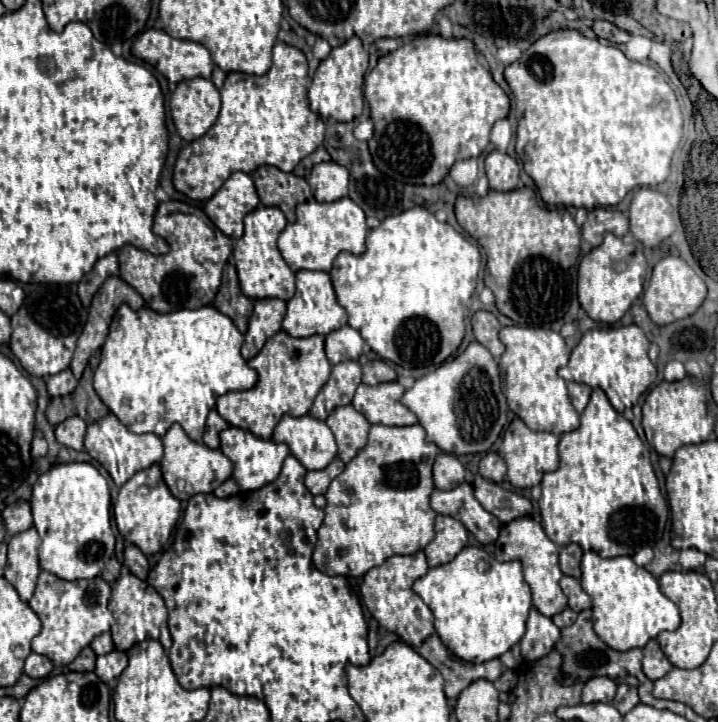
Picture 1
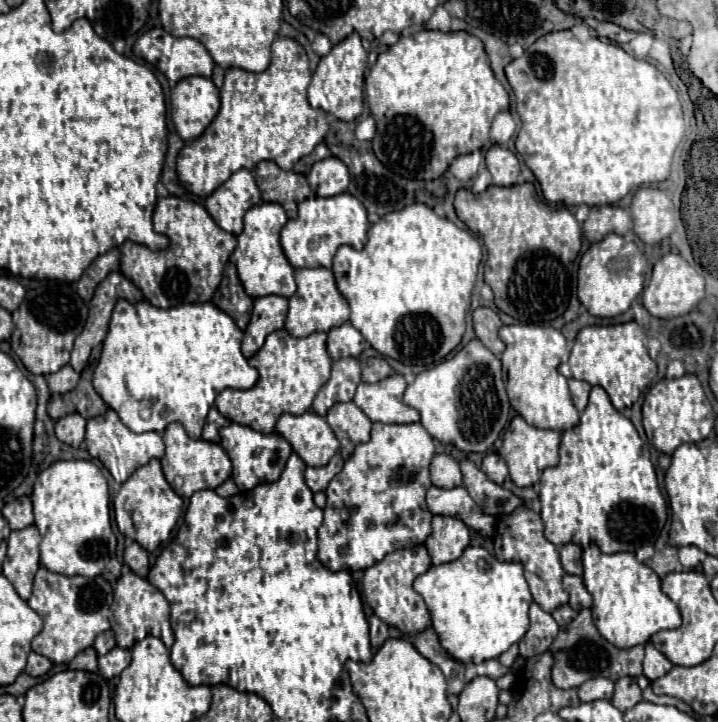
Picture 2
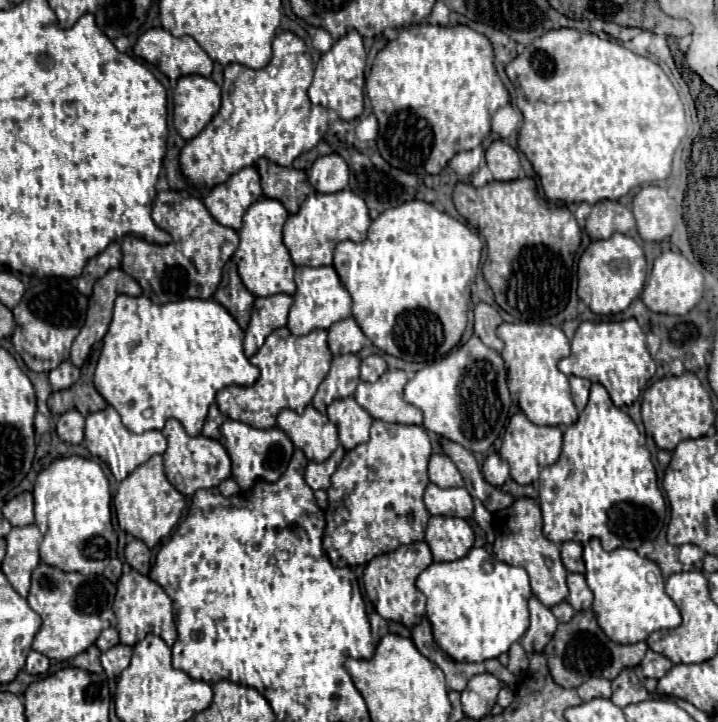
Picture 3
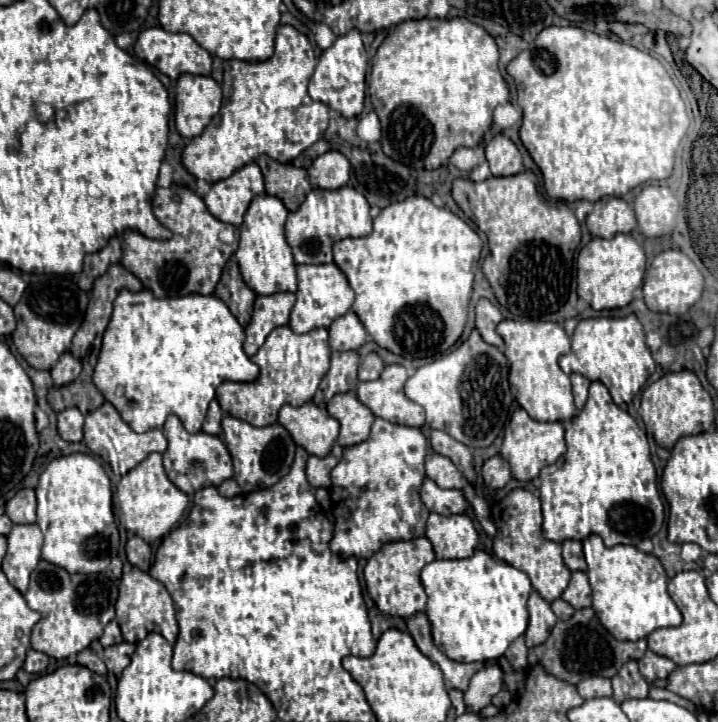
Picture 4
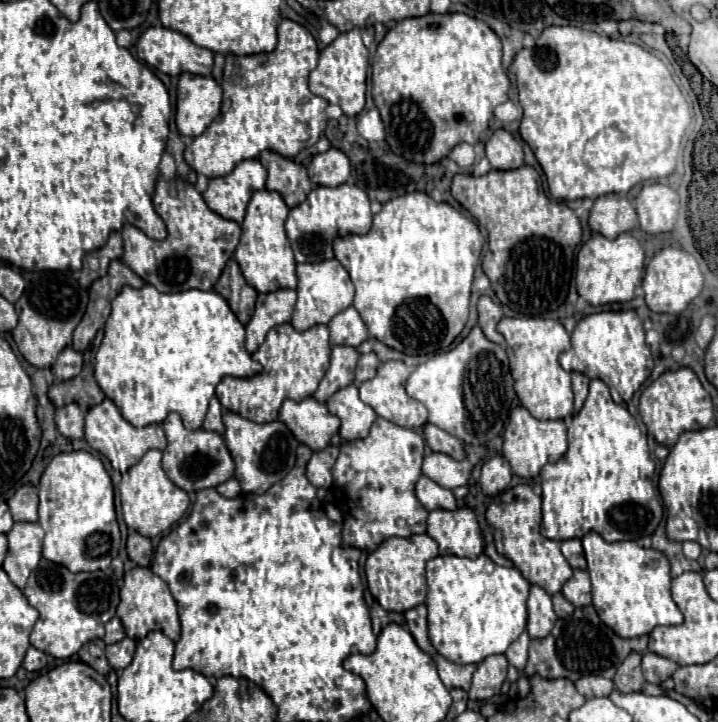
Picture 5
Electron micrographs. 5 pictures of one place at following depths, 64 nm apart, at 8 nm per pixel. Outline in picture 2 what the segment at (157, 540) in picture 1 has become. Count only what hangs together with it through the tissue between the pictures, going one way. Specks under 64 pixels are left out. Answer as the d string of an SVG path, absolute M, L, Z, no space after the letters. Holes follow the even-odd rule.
M154 458L146 466L140 466L120 488L120 492L114 498L114 516L118 530L136 540L144 550L154 552L162 542L170 538L170 532L174 530L180 514L182 514L184 500L172 490L172 486L166 482L162 474L160 460Z

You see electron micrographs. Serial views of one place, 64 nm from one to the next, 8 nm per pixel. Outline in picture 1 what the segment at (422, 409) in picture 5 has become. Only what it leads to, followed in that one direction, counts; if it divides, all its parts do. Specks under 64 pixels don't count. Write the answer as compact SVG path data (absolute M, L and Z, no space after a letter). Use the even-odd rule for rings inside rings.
M398 380L382 382L376 386L360 384L352 406L366 416L370 424L384 424L384 426L410 426L416 424L416 414L406 408L400 398L404 394L404 386Z

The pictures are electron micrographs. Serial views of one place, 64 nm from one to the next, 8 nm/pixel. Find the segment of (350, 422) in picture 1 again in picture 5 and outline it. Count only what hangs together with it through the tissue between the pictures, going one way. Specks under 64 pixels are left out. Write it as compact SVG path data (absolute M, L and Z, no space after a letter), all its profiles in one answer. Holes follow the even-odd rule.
M348 384L346 388L340 388L336 394L332 394L332 398L326 402L326 406L342 422L342 426L340 426L342 442L368 436L370 426L378 418L376 412L358 398L356 384Z

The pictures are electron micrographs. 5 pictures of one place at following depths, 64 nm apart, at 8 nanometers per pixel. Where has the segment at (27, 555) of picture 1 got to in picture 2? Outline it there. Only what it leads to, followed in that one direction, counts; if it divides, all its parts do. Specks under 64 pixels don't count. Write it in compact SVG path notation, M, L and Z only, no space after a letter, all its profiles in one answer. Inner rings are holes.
M36 526L12 530L8 536L8 554L4 560L2 574L12 582L22 600L28 600L28 596L32 594L32 580L36 568L40 568L40 540L42 536Z

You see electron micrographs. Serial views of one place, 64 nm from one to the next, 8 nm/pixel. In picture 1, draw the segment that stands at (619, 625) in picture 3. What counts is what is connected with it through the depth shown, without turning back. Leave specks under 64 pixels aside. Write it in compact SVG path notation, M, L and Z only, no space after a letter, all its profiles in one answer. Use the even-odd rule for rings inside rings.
M594 550L582 556L582 588L592 598L592 622L596 634L614 650L626 652L644 648L648 640L662 630L676 630L680 626L678 606L660 592L658 580L642 566L636 566L630 556L602 558Z

